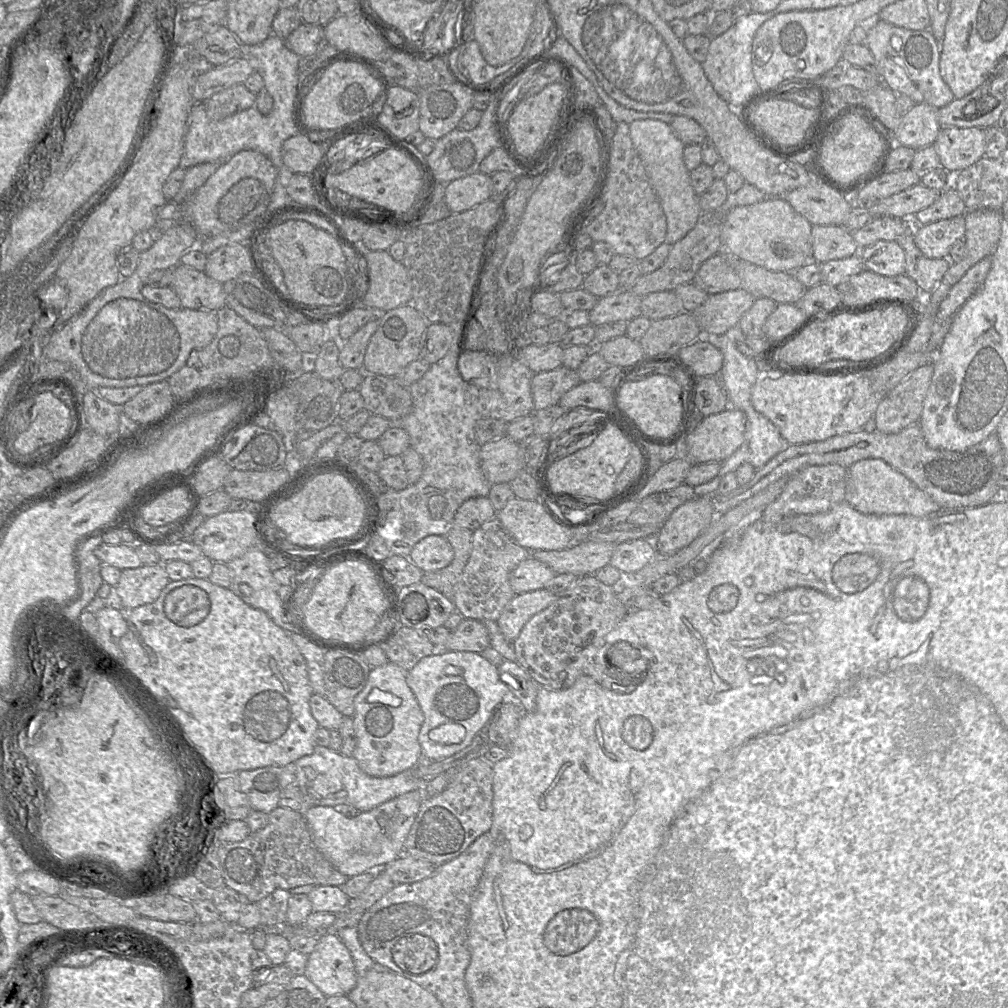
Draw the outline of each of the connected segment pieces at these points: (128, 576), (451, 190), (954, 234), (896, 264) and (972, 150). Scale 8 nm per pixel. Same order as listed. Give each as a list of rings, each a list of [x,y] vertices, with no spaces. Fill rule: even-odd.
[[[164,564],[142,565],[122,570],[120,580],[115,587],[121,598],[123,611],[131,611],[155,602],[169,582]]]
[[[480,171],[452,180],[445,185],[445,202],[452,213],[460,213],[494,196],[490,175]]]
[[[965,216],[915,226],[914,242],[930,259],[948,258],[952,245],[965,234]]]
[[[878,241],[871,246],[860,249],[859,255],[866,270],[883,276],[905,274],[905,254],[896,241]]]
[[[942,127],[933,146],[941,167],[953,176],[984,157],[985,130],[979,127]]]

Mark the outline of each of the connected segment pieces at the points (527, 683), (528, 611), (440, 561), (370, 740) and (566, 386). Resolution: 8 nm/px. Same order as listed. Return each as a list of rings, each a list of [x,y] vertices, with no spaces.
[[[507,660],[498,666],[499,676],[509,688],[509,696],[525,713],[536,710],[537,682],[517,662]]]
[[[544,588],[516,594],[496,621],[500,631],[514,642],[524,625],[557,598],[557,595]]]
[[[428,535],[421,540],[419,540],[412,548],[409,556],[404,556],[409,558],[418,568],[420,568],[423,572],[431,572],[436,571],[448,566],[453,558],[454,558],[454,550],[444,535]]]
[[[393,662],[371,668],[364,688],[354,698],[353,727],[356,734],[356,747],[353,758],[359,768],[372,777],[393,776],[410,769],[421,758],[418,735],[424,721],[420,705],[406,682],[406,671]]]
[[[564,366],[535,373],[531,381],[534,411],[557,405],[561,397],[580,382],[577,371]]]

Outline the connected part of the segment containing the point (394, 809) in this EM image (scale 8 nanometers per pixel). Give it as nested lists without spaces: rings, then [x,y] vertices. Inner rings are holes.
[[[414,790],[369,811],[347,818],[334,807],[314,806],[304,811],[304,818],[316,849],[339,872],[353,877],[367,871],[382,869],[403,854],[406,837],[425,798],[425,790]]]

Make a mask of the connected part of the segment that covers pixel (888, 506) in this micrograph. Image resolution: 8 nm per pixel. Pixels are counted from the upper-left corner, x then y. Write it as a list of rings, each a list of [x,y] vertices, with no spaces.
[[[862,459],[847,468],[845,501],[867,515],[909,515],[925,517],[941,509],[905,475],[882,459]]]

